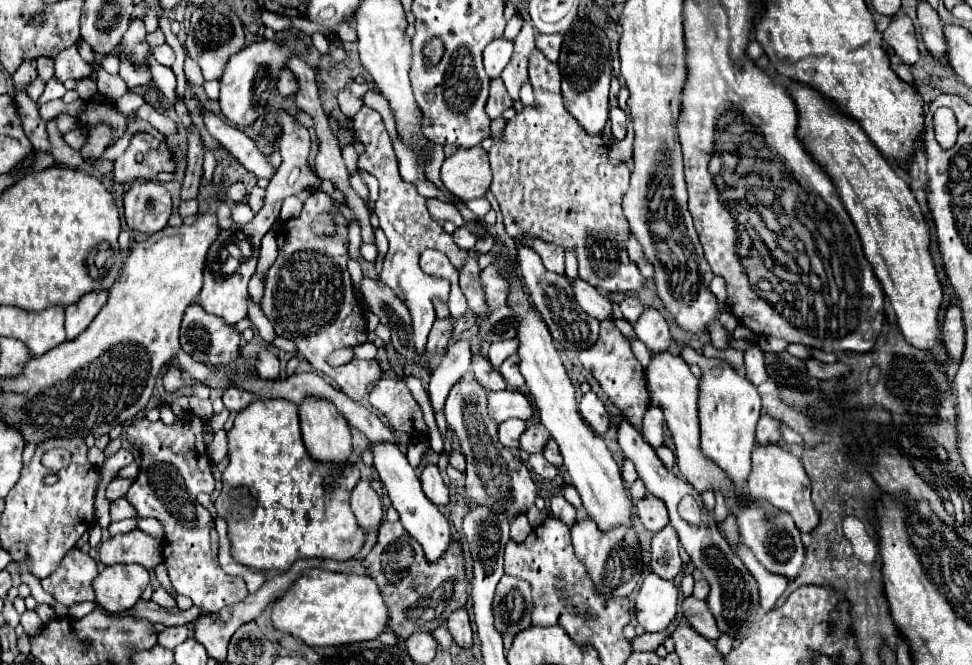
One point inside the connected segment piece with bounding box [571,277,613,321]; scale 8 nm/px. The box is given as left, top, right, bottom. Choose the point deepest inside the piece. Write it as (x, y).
(594, 304)

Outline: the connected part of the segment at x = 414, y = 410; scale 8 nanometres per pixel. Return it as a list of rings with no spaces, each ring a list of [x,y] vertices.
[[[381,379],[369,393],[371,405],[385,417],[385,421],[401,433],[415,439],[427,435],[427,426],[423,421],[421,407],[413,399],[407,385],[399,379]]]

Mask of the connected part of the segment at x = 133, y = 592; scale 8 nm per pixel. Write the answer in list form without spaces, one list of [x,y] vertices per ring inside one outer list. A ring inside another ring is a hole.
[[[111,565],[93,581],[97,603],[109,613],[131,609],[141,599],[147,585],[149,571],[141,565]]]

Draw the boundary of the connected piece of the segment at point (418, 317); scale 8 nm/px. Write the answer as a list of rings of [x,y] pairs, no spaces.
[[[363,105],[361,111],[353,117],[353,123],[355,123],[357,137],[365,145],[365,153],[359,157],[359,169],[369,171],[379,181],[379,199],[375,203],[375,215],[379,217],[379,227],[385,231],[387,241],[389,241],[389,251],[385,255],[379,281],[385,283],[387,287],[391,287],[395,291],[395,295],[407,305],[407,309],[411,313],[415,353],[423,355],[425,345],[427,345],[427,335],[435,321],[433,299],[437,297],[441,301],[447,301],[449,299],[449,283],[445,279],[433,279],[433,277],[425,275],[419,267],[419,257],[425,249],[439,249],[459,269],[463,265],[467,253],[461,251],[453,243],[451,235],[447,235],[443,231],[443,223],[431,219],[431,215],[425,207],[425,197],[421,197],[417,193],[415,185],[403,181],[403,177],[399,175],[397,155],[393,151],[393,145],[391,145],[391,139],[389,139],[389,133],[385,129],[381,115],[375,109],[369,109],[367,105]]]

